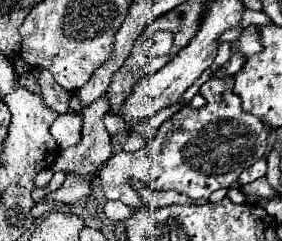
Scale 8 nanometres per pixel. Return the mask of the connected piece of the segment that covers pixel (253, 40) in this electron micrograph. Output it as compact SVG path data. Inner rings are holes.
M248 26L240 32L240 36L236 40L230 42L230 48L232 48L232 56L230 60L220 66L212 78L226 78L226 76L234 76L236 72L242 70L242 66L248 62L250 56L258 54L262 48L260 44L260 32L258 32L258 26Z

